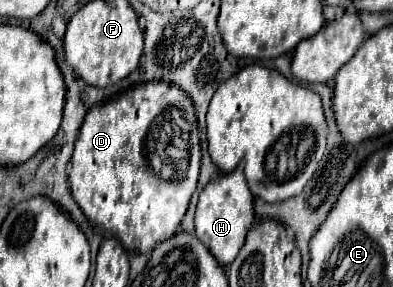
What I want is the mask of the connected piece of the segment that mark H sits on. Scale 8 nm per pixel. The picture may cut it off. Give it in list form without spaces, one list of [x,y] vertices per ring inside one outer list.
[[[241,169],[233,173],[225,173],[213,181],[207,183],[207,187],[199,195],[197,213],[195,213],[195,227],[199,241],[217,257],[221,265],[233,263],[239,249],[245,243],[245,235],[253,223],[253,195],[249,193],[247,181],[241,173]]]

